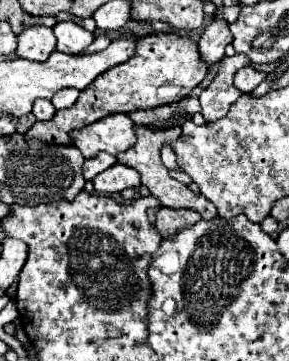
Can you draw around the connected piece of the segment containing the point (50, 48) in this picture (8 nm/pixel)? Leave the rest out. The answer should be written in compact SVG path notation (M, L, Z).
M29 27L17 35L17 55L27 61L45 61L55 51L55 35L51 27Z

